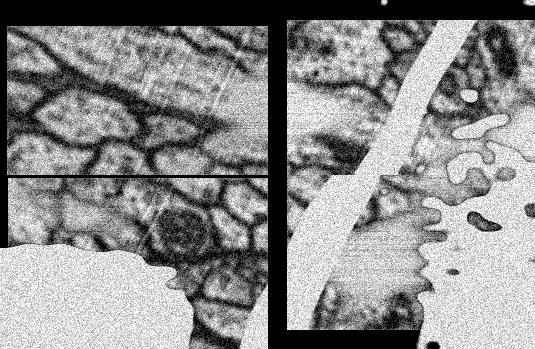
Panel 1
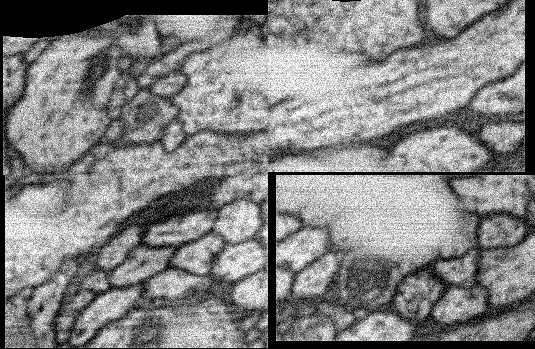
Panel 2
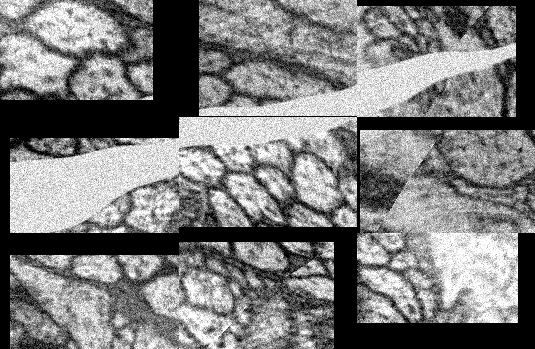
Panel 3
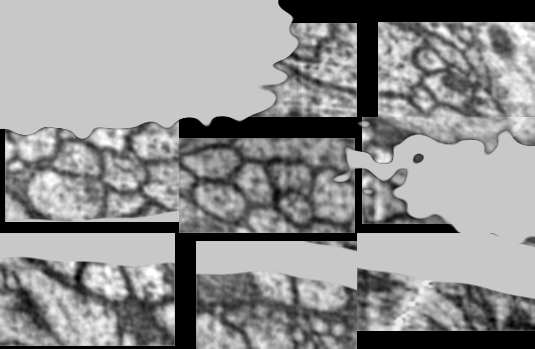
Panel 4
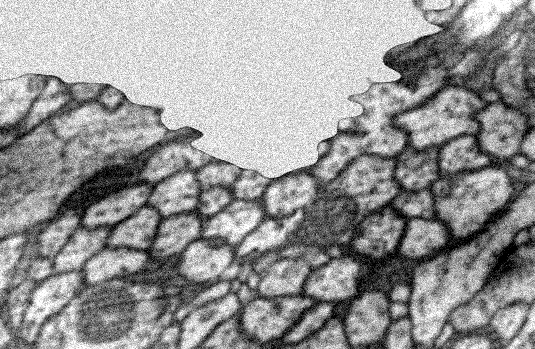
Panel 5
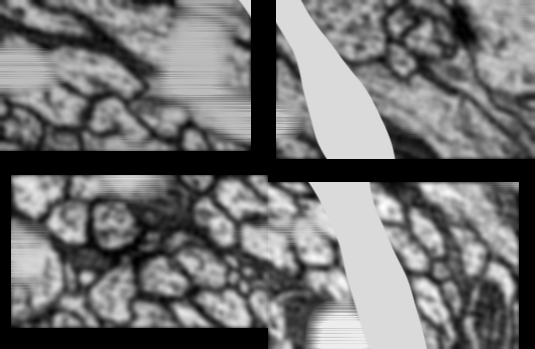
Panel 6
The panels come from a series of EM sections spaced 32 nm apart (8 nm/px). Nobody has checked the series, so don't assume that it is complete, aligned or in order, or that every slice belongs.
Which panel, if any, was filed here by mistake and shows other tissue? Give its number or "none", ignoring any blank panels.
none

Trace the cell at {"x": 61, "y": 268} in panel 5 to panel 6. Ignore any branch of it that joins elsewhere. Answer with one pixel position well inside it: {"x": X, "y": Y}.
{"x": 413, "y": 257}

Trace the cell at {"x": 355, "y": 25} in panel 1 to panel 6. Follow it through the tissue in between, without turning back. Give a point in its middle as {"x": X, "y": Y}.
{"x": 341, "y": 5}

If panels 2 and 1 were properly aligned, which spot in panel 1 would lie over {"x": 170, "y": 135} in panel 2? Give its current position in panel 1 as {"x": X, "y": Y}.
{"x": 392, "y": 90}

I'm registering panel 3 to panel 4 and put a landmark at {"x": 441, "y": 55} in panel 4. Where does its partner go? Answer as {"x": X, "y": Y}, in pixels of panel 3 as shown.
{"x": 391, "y": 20}

